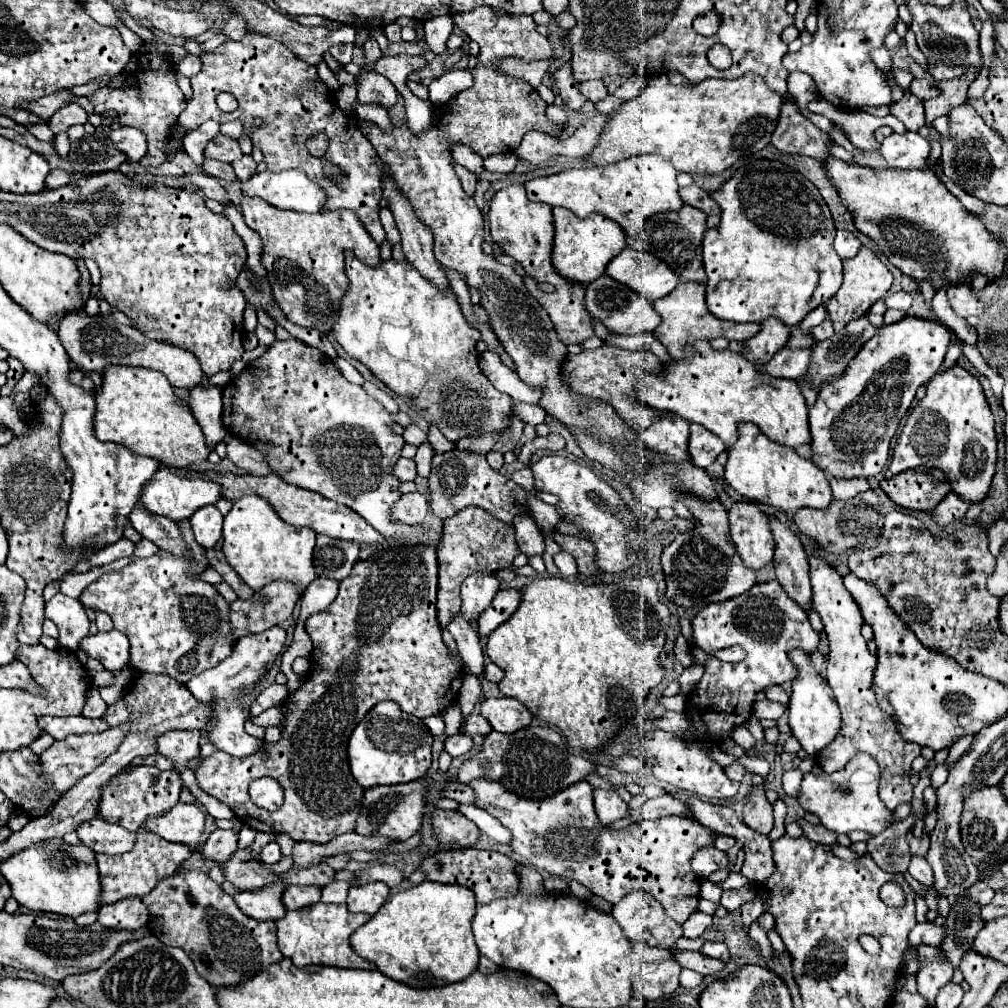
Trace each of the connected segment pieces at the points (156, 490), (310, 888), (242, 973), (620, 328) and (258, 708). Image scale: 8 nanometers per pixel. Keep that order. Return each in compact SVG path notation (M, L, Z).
M159 467L159 471L153 475L153 479L141 487L143 507L147 507L147 511L151 511L155 515L163 515L175 523L179 519L189 519L197 509L215 503L219 497L221 497L221 487L217 483L205 481L205 479L183 477L183 475L173 473L165 467Z
M289 885L283 893L283 903L287 909L303 909L317 903L319 899L321 899L321 887L315 885L307 885L307 887Z
M191 869L183 875L171 875L171 877L163 879L149 895L143 897L143 903L149 909L149 923L147 923L149 931L165 945L183 949L195 963L197 973L215 987L237 985L283 959L283 955L277 947L275 923L273 921L255 921L255 919L247 917L237 907L235 899L221 889L219 883L215 883L209 875L205 875L197 869Z
M601 275L599 279L587 285L585 309L589 311L591 317L599 319L611 333L617 333L617 335L635 335L643 331L653 331L661 323L659 313L651 307L647 299L643 299L637 291L631 291L629 287L625 287L623 283L607 275Z
M277 683L271 685L271 687L267 687L267 689L263 689L263 691L259 693L259 697L257 697L257 699L253 701L253 705L251 705L251 715L253 715L253 717L255 717L255 715L261 715L265 709L283 703L283 701L287 699L287 695L289 695L287 687L277 685Z

